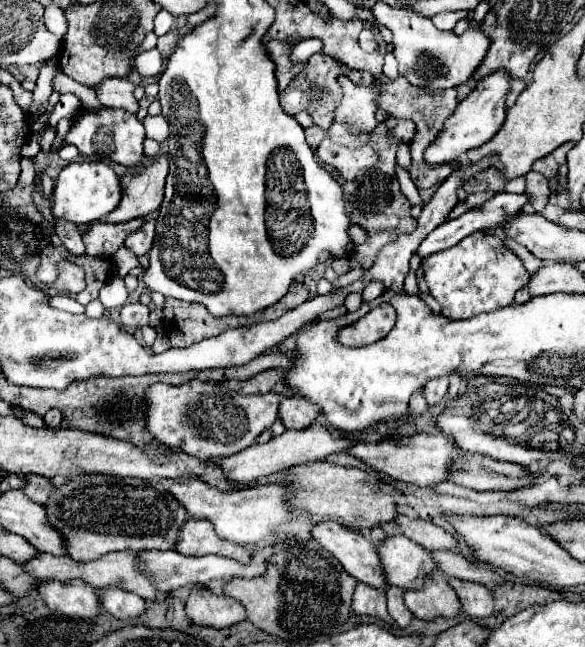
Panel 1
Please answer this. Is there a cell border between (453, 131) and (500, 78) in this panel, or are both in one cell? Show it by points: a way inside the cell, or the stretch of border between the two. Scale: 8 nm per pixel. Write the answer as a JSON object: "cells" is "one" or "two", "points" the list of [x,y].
{"cells":"one","points":[[479,105],[490,93]]}

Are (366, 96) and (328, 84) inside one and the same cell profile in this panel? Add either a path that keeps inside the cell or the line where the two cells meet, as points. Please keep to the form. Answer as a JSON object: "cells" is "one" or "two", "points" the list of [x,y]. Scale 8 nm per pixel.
{"cells":"two","points":[[333,122],[336,107],[340,104],[343,97],[343,89],[339,82],[341,76],[346,76],[352,83],[364,87],[371,87],[378,81]]}

